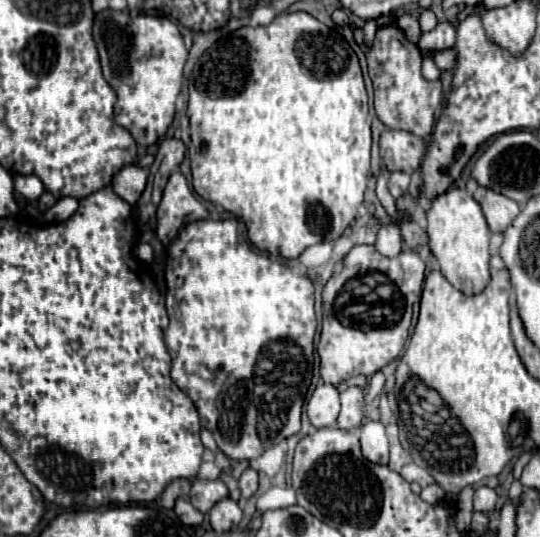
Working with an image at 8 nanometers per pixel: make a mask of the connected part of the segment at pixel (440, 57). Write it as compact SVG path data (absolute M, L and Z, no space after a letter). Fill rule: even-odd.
M447 48L447 50L443 50L443 52L427 52L427 50L421 50L421 54L433 58L435 64L439 66L439 70L449 70L449 72L453 72L453 68L455 68L455 64L457 64L457 52L455 52L455 48Z

